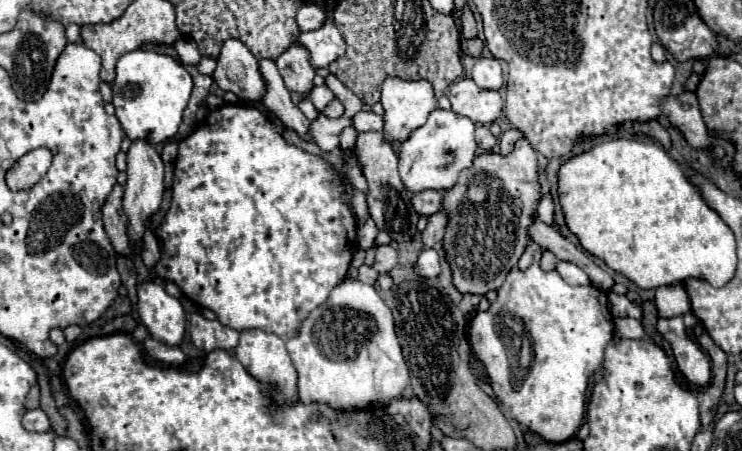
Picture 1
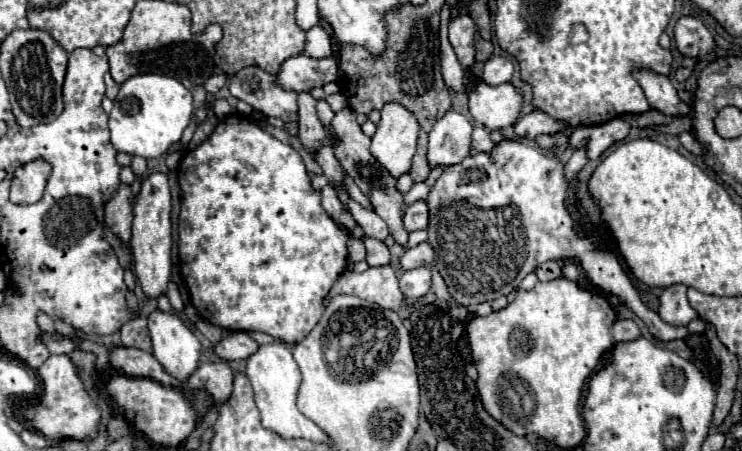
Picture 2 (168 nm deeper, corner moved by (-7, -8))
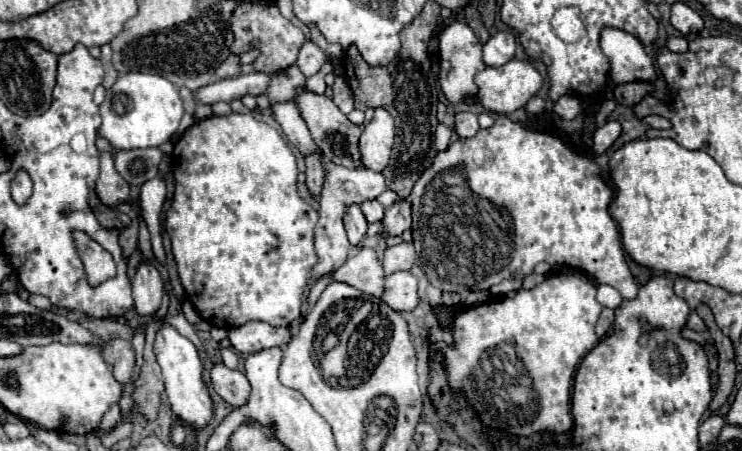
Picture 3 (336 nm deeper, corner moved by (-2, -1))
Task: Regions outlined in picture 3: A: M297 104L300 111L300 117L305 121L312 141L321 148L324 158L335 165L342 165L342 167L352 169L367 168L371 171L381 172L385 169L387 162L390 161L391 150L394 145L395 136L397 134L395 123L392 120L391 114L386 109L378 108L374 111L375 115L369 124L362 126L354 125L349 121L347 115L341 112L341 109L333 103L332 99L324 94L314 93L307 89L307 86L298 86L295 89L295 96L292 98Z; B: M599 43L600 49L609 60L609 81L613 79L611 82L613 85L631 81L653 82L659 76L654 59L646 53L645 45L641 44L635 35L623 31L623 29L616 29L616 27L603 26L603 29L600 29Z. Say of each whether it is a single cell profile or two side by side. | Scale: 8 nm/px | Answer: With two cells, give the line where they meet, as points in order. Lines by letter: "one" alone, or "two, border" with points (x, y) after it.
A: two, border (363, 127), (357, 141), (359, 162), (363, 167)
B: one

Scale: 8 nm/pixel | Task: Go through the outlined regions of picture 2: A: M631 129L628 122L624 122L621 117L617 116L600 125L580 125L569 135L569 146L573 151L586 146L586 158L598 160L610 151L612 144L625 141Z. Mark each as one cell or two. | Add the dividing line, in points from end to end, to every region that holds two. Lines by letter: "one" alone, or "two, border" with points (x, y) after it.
A: one

